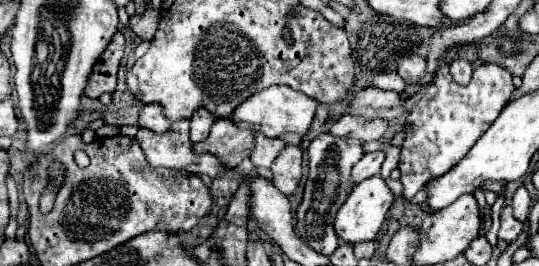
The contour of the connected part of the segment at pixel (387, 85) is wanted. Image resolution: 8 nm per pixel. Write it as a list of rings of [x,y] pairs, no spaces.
[[[382,73],[382,75],[376,75],[374,85],[380,87],[380,89],[390,89],[390,91],[398,91],[398,93],[406,87],[404,81],[402,81],[396,73]]]

